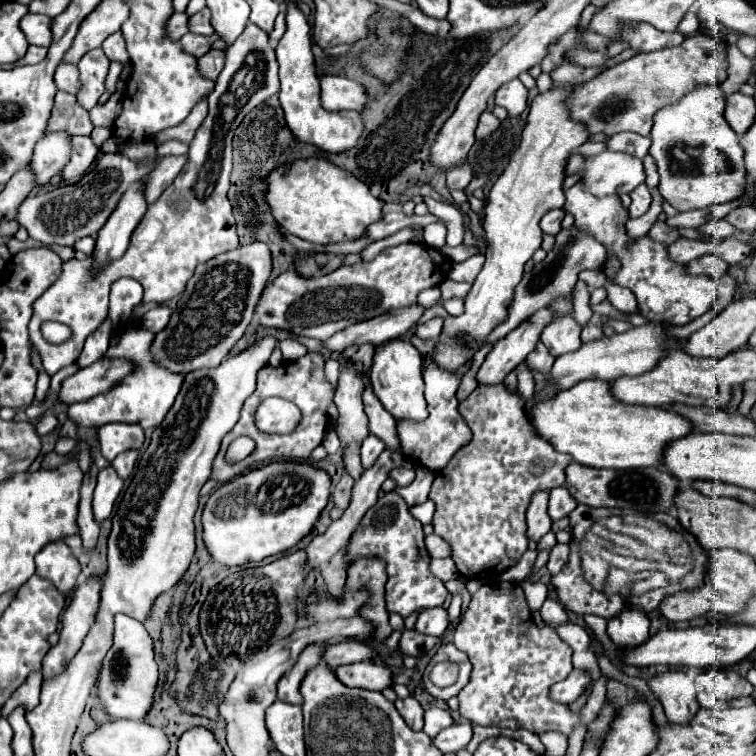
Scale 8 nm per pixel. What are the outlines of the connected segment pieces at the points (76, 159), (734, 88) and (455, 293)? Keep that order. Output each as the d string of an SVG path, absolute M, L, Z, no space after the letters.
M76 136L74 138L74 152L72 152L70 162L62 170L62 178L68 180L68 178L84 174L88 170L88 166L94 162L98 150L100 148L92 142L90 136Z
M736 46L728 48L728 62L730 62L728 78L720 86L722 92L724 92L724 96L730 96L730 94L738 92L740 86L746 84L748 78L752 76L752 72L754 72L754 62L750 58L746 58Z
M444 280L444 282L440 284L440 292L442 292L442 296L440 296L438 304L446 302L446 300L450 300L450 298L466 298L466 294L470 292L470 284L468 284L468 282Z

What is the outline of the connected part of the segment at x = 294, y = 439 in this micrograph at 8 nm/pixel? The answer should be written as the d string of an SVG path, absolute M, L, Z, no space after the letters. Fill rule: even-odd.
M310 352L306 354L304 358L300 360L294 360L294 362L284 362L280 364L278 368L274 366L264 366L260 372L258 372L258 386L254 390L252 396L246 398L244 406L242 406L242 412L240 412L240 420L238 424L234 426L234 430L230 434L224 436L222 440L222 446L220 446L220 452L218 456L214 458L214 464L212 464L212 480L216 480L218 484L226 484L230 480L234 480L236 476L256 468L256 466L262 466L262 464L268 464L268 462L278 462L278 460L284 460L284 462L304 462L310 452L322 444L324 440L324 434L328 430L328 406L332 404L332 396L334 396L334 386L326 380L326 374L324 374L324 356L320 352ZM268 396L280 396L284 400L290 400L294 402L300 412L302 412L302 420L300 424L296 426L296 430L292 434L264 434L260 432L256 426L254 426L254 412L258 408L258 404L268 398ZM236 436L250 436L254 442L256 442L256 450L254 454L250 454L246 460L242 460L240 464L236 466L228 466L224 462L224 454L226 454L226 448L228 444L236 438Z

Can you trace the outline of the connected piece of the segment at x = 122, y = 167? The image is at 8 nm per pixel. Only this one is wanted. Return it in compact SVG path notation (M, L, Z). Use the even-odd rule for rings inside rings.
M170 140L170 142L160 144L156 148L156 154L152 158L144 158L142 162L132 160L124 156L122 152L102 154L96 166L90 172L86 172L76 184L68 184L68 186L62 186L62 188L56 188L52 192L38 194L38 196L28 196L20 204L16 220L28 230L30 238L42 242L44 246L60 244L60 246L74 248L76 240L98 234L98 230L106 224L108 216L116 208L124 190L136 180L148 176L154 170L158 158L164 158L166 154L186 154L186 152L188 152L186 144Z

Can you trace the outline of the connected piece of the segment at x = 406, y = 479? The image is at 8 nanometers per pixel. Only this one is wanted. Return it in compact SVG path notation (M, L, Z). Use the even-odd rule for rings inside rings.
M400 466L400 468L394 468L394 470L390 470L390 474L388 474L394 482L396 482L396 486L406 486L406 484L410 484L412 480L414 480L414 470L412 468L408 468L408 466Z

